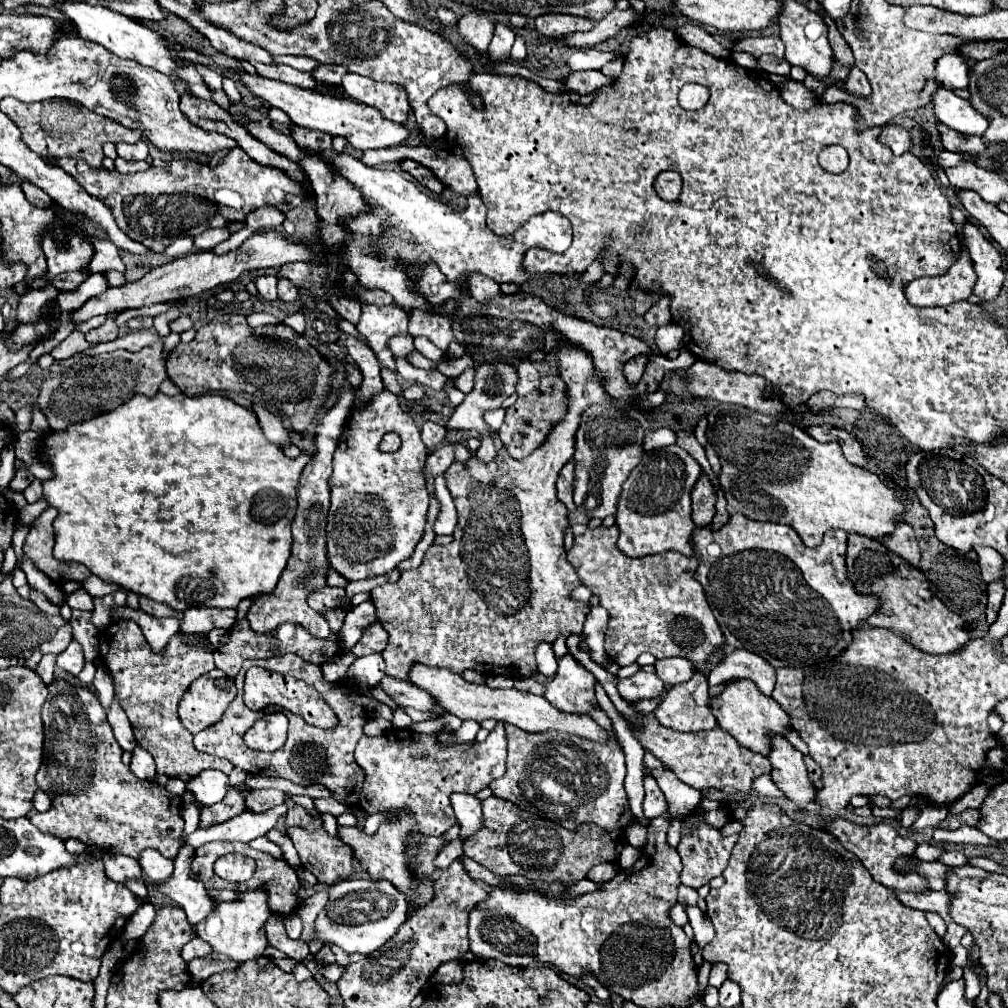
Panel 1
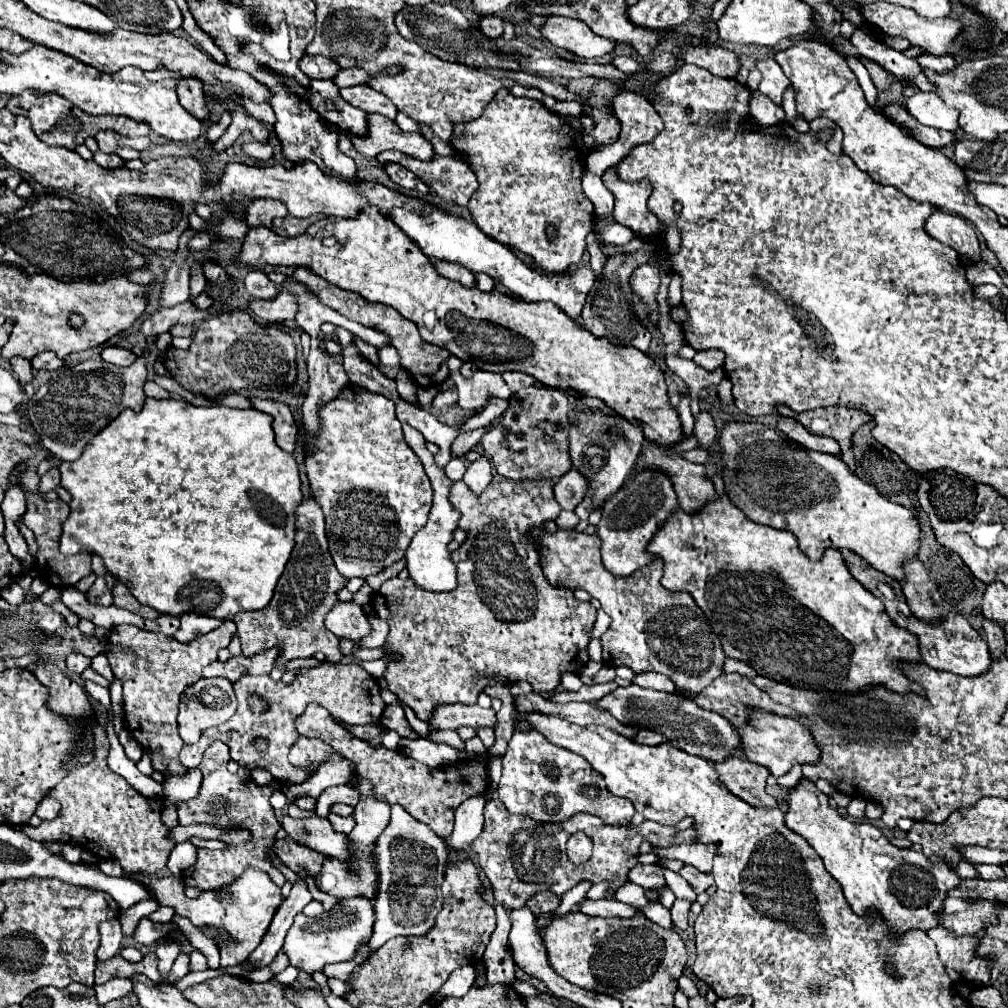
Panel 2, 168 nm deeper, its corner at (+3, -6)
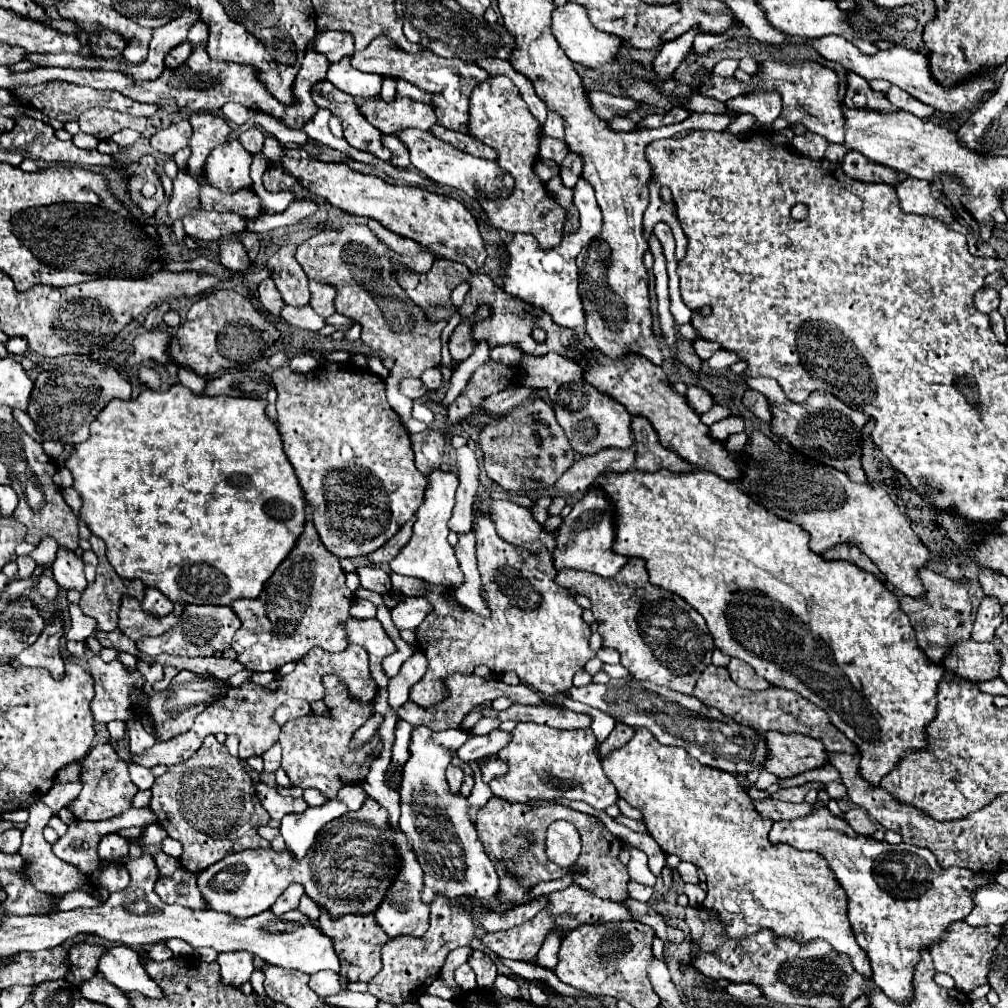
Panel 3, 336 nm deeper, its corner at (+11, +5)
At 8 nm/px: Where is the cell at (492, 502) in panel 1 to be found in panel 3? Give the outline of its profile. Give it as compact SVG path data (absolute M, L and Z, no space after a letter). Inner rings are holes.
M479 517L475 525L477 535L477 561L479 561L479 573L483 581L483 595L487 605L491 607L491 617L483 619L481 615L475 615L469 609L463 609L459 603L455 603L453 591L439 585L429 585L431 595L427 599L433 605L433 611L425 617L425 621L417 627L417 645L427 655L429 667L425 677L411 687L409 699L417 705L433 705L439 703L447 691L441 685L445 675L461 673L471 675L477 665L487 665L493 673L501 675L505 671L513 671L519 675L521 683L537 689L545 697L551 697L555 693L563 693L571 687L573 675L585 667L589 659L595 657L595 653L589 647L591 629L583 621L581 613L583 609L575 603L575 597L561 585L555 583L555 569L551 565L551 555L531 555L527 549L519 549L511 543L505 543L491 521L491 517Z

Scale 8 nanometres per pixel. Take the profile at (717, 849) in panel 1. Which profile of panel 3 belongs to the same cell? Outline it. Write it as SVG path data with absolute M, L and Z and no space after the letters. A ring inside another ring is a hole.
M681 861L679 867L677 867L677 871L679 871L679 875L681 875L681 879L685 883L699 883L699 875L697 875L697 867L695 865Z

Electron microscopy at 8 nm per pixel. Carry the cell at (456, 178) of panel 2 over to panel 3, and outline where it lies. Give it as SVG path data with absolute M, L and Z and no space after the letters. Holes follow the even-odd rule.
M383 135L383 145L391 151L391 159L389 163L395 167L409 167L409 153L407 147L403 145L403 141L399 141L399 137L395 135Z

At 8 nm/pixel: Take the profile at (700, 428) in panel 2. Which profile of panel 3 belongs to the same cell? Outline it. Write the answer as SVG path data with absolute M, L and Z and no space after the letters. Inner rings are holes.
M691 385L687 389L687 399L689 399L689 405L697 411L697 413L707 413L711 407L713 407L713 397L699 385Z

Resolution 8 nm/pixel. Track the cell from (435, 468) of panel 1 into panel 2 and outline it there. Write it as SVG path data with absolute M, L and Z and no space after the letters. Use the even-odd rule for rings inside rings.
M497 418L491 426L487 426L487 428L479 428L479 430L473 430L473 432L463 432L463 434L459 434L457 440L455 440L453 446L451 446L451 458L463 458L463 456L481 440L481 436L483 436L487 430L491 430L497 422L499 422L499 418Z

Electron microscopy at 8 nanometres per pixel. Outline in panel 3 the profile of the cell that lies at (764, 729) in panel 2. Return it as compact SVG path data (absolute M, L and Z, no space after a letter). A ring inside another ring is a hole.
M765 733L765 741L769 747L769 759L763 769L779 779L789 779L827 765L825 745L811 737Z

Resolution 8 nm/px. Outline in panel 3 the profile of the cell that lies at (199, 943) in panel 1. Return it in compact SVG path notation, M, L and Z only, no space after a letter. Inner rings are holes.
M71 945L71 953L69 953L69 961L71 961L71 969L67 973L67 981L73 981L73 985L79 985L81 981L91 979L97 973L97 961L103 955L105 947L101 945Z

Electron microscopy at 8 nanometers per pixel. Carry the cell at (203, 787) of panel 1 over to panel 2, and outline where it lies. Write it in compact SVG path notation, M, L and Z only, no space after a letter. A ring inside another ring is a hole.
M199 768L189 770L189 774L185 774L185 776L165 776L163 794L171 802L191 800L199 794L201 780L203 780L203 774Z

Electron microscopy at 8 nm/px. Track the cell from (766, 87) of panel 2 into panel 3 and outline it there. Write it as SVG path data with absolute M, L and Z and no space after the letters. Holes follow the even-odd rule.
M777 93L741 95L735 99L729 99L727 107L739 113L751 113L761 125L771 125L781 113L781 99Z

